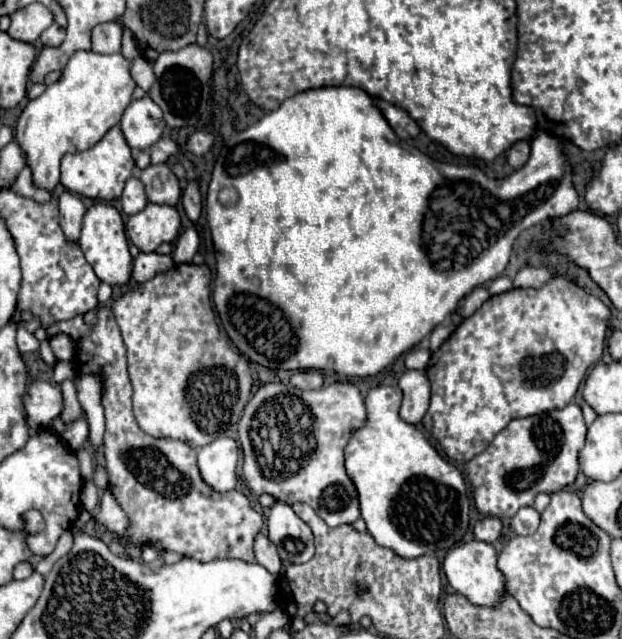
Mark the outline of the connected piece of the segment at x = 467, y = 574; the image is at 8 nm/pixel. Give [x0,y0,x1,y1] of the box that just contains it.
[442,540,506,606]

